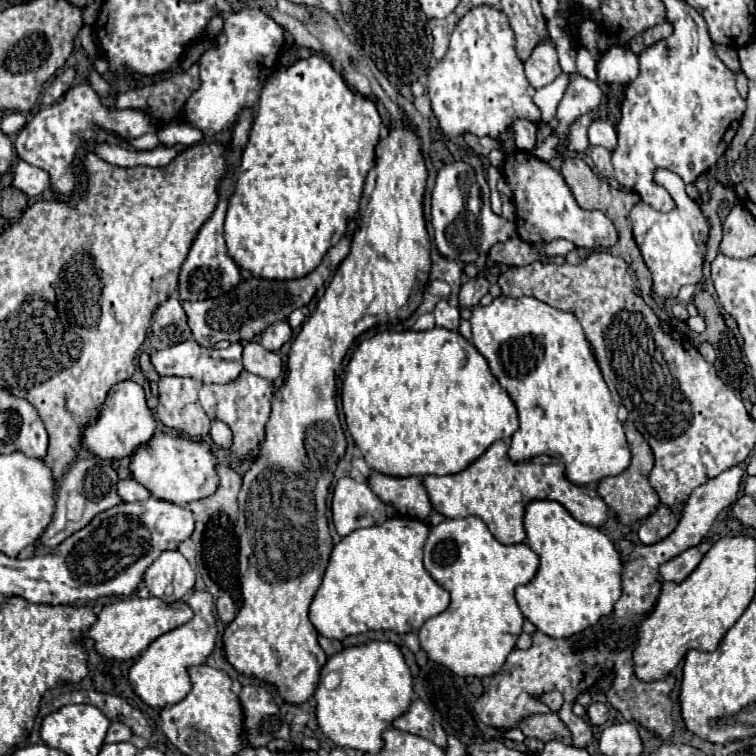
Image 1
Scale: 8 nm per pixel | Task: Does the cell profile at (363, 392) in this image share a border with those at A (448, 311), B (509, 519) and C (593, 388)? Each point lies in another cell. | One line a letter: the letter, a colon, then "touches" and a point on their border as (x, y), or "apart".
A: touches (447, 329)
B: touches (469, 465)
C: touches (501, 386)

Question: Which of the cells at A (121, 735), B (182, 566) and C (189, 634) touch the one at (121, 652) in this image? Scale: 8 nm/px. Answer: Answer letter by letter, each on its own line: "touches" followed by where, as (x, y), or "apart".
A: apart
B: touches (156, 596)
C: touches (168, 631)

